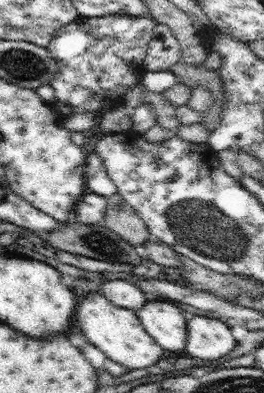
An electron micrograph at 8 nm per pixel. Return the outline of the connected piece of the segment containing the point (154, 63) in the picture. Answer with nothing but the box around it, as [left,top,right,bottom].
[144,22,181,71]

